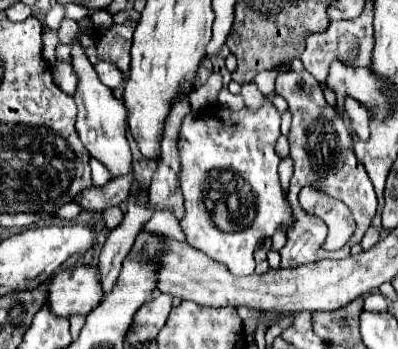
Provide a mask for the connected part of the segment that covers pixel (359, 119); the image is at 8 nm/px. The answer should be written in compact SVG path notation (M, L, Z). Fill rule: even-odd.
M348 99L346 101L346 115L350 119L350 127L352 131L358 135L358 139L368 139L368 111L358 105L356 101Z

